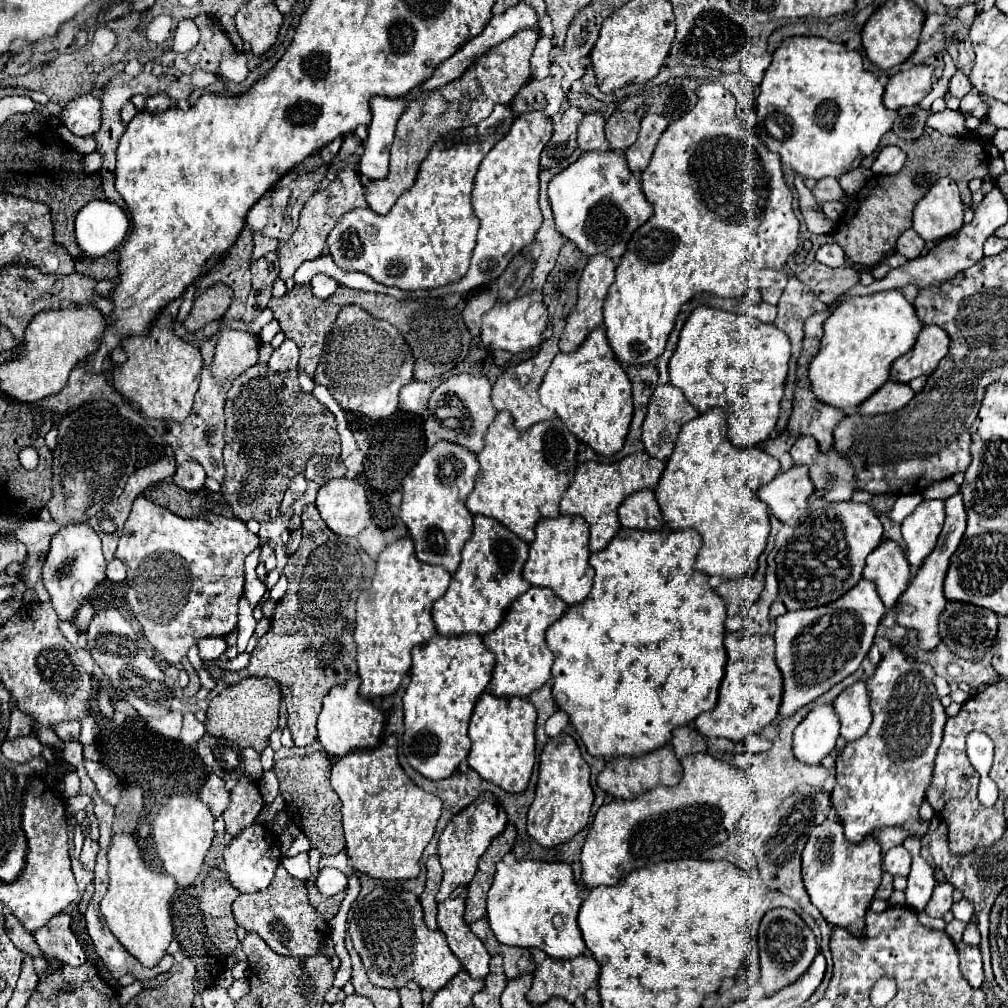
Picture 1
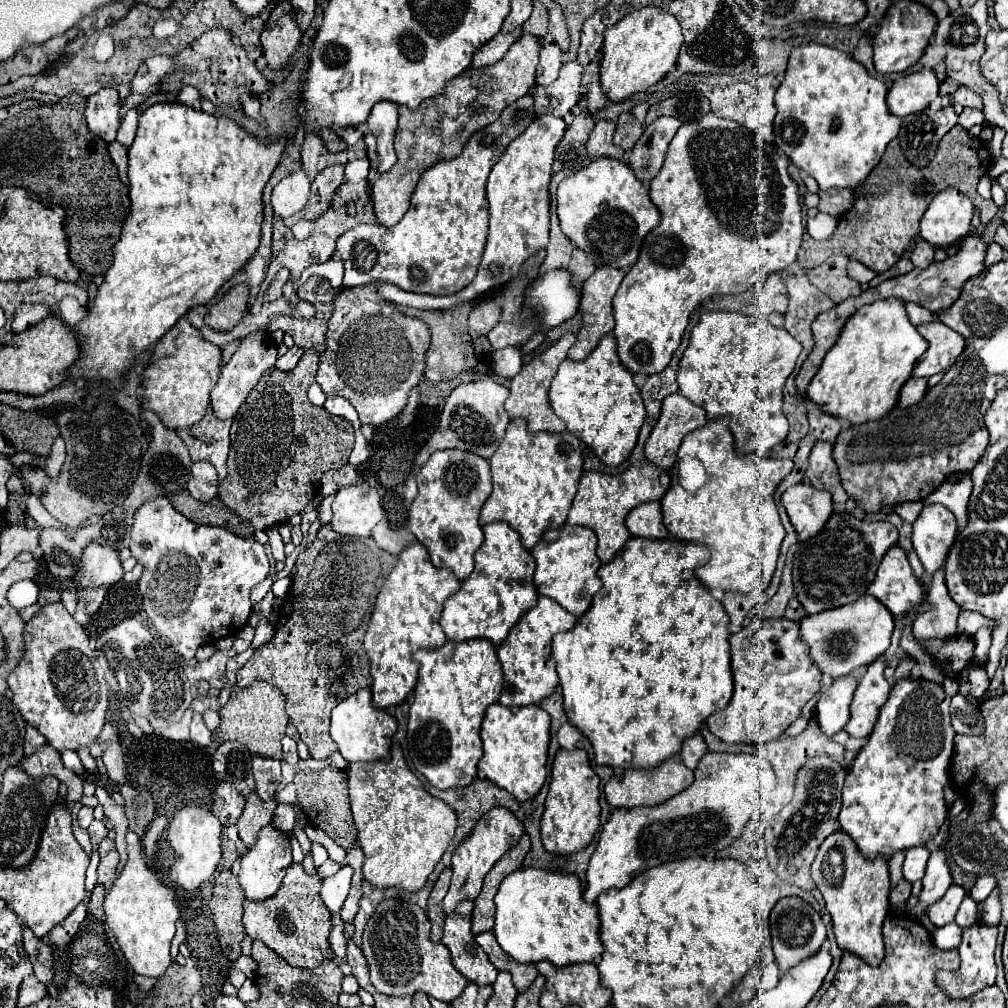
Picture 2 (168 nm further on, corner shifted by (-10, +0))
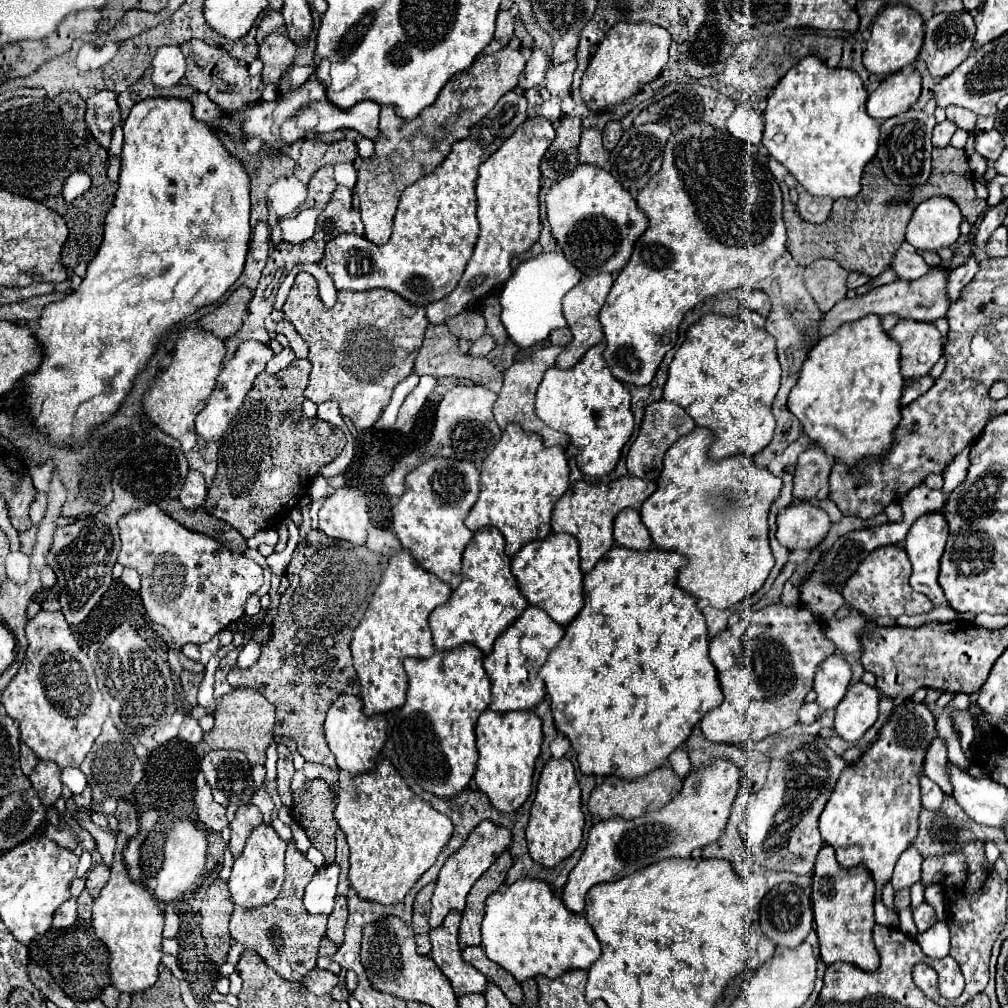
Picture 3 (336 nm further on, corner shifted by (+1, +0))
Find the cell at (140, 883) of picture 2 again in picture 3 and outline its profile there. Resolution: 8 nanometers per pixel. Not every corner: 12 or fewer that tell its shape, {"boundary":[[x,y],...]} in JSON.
{"boundary":[[123,862],[93,902],[109,950],[111,986],[135,994],[157,982],[163,912]]}

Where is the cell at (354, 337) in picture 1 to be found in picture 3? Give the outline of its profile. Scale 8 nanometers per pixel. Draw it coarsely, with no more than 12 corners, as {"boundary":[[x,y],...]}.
{"boundary":[[307,272],[283,304],[309,344],[305,398],[357,430],[413,372],[425,308]]}

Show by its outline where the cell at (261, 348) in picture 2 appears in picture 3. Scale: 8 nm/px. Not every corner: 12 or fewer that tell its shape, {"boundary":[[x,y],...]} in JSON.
{"boundary":[[243,342],[195,418],[207,442],[223,438],[273,352]]}

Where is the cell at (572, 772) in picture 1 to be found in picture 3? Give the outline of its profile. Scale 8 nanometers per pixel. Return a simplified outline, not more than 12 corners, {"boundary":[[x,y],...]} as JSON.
{"boundary":[[551,758],[525,830],[529,856],[555,868],[581,846],[573,764]]}

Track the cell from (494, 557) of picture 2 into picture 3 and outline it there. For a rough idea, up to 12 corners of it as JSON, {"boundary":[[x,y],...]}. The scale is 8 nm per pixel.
{"boundary":[[481,528],[463,582],[429,616],[433,644],[477,646],[529,606],[505,538]]}

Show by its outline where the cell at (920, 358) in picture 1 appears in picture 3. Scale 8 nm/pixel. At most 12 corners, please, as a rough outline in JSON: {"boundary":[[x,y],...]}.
{"boundary":[[899,320],[905,378],[929,374],[943,354],[935,324]]}

